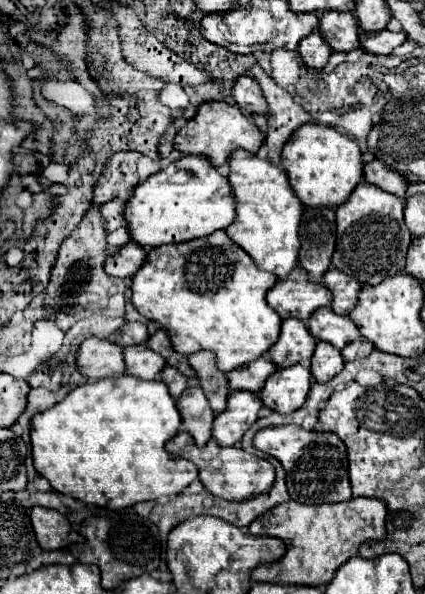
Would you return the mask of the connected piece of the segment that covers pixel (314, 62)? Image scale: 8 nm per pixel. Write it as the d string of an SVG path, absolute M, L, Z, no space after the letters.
M311 32L307 38L303 38L299 42L299 48L297 52L301 54L303 62L309 66L309 68L323 68L327 62L329 62L329 56L331 56L331 48L329 44L321 38L319 32Z

